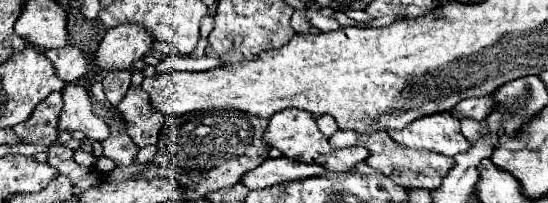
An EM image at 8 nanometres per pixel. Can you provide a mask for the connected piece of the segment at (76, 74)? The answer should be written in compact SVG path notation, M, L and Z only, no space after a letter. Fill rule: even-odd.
M75 46L47 50L45 56L55 64L57 76L67 84L83 78L89 72L89 64L87 64L85 54Z

